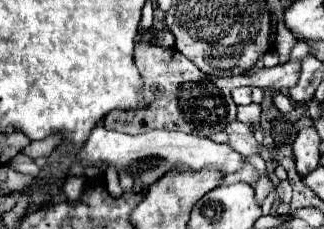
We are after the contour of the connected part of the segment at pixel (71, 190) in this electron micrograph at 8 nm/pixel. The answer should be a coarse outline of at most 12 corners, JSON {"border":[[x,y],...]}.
{"border":[[69,177],[63,193],[71,203],[81,197],[83,177]]}

